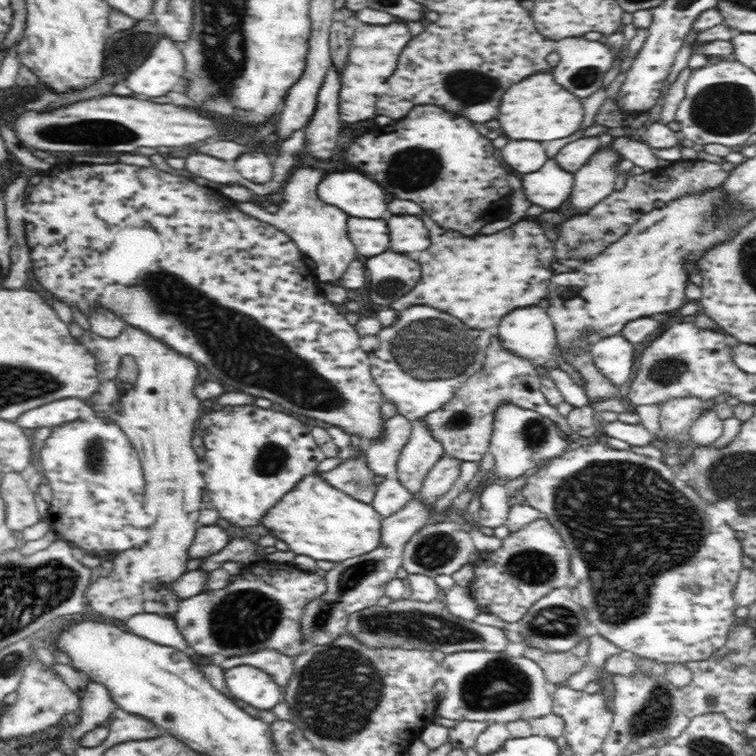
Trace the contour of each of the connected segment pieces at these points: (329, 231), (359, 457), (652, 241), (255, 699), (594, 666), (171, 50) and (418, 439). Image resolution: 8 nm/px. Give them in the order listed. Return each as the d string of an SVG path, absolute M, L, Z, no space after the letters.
M302 168L298 172L294 172L294 176L288 178L288 184L284 186L284 200L280 204L278 214L264 214L262 208L250 204L250 202L240 202L238 208L262 222L268 222L276 228L280 228L284 234L288 234L298 248L302 250L304 256L308 254L308 258L312 258L316 265L314 270L315 276L320 284L326 282L330 284L340 285L340 280L350 264L356 260L356 248L354 243L350 242L347 233L348 216L339 208L320 201L316 188L322 182L322 174L318 170L312 168Z
M366 442L357 446L358 450L349 458L343 460L334 469L321 472L322 478L342 489L356 500L372 504L375 492L378 490L379 478L374 469L368 467Z
M716 192L698 196L698 198L683 198L682 196L678 200L670 200L664 210L654 209L641 216L640 220L630 228L628 234L610 244L599 256L588 259L577 270L557 273L552 276L547 296L549 307L546 311L555 326L560 354L565 362L576 370L576 374L582 382L581 388L588 397L588 405L609 400L625 402L622 386L612 383L612 379L608 379L608 375L601 374L600 370L597 370L596 363L592 360L590 346L602 338L621 334L624 326L631 320L680 308L686 298L684 285L688 282L688 276L682 270L684 256L696 254L702 259L704 252L708 252L716 243L727 242L731 238L730 232L734 230L734 226L722 228L722 230L706 228L710 202L714 198L716 198Z
M250 665L224 671L229 695L261 710L270 710L282 700L282 688L267 673Z
M600 634L590 637L590 641L589 653L585 657L586 668L566 681L566 685L572 690L586 690L588 684L584 684L584 682L590 682L600 674L600 668L605 668L605 658L620 652L618 645L607 640L604 636L600 636Z
M162 38L155 46L152 44L154 52L148 52L148 58L126 80L134 96L144 99L166 96L184 76L184 56L174 41Z
M421 419L412 421L412 434L408 444L397 458L398 482L415 496L422 490L424 478L442 453L446 453L443 446L430 436Z

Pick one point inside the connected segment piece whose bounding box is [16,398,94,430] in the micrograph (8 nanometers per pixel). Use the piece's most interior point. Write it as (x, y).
(51, 415)

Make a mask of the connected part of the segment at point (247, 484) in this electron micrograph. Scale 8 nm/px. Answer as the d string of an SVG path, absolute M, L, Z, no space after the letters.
M224 406L222 410L218 410L218 412L212 412L212 414L206 414L204 416L204 420L200 422L198 420L198 426L204 426L202 428L202 439L204 439L204 456L202 457L204 462L204 480L206 482L205 490L208 496L210 496L212 504L216 507L216 510L220 513L222 518L226 518L226 520L232 520L232 522L236 522L238 526L256 526L258 522L256 520L260 520L267 510L276 504L282 496L286 494L292 487L298 484L299 480L302 480L304 476L311 475L312 473L316 473L316 467L324 458L326 454L322 451L322 448L318 446L318 442L314 439L312 435L312 427L308 424L302 422L298 418L294 416L290 416L290 414L284 414L284 412L274 412L274 410L266 410L266 408L260 408L260 406Z

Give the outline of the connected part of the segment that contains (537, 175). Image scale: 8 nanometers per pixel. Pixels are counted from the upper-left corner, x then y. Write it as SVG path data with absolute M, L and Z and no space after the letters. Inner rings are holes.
M548 160L534 172L522 176L522 188L533 204L540 204L547 210L562 206L573 194L574 173L564 170L555 160Z

